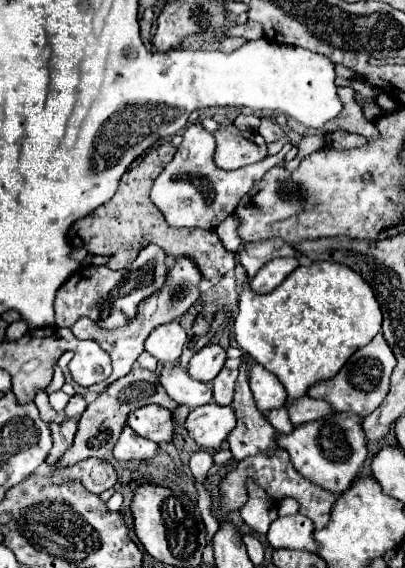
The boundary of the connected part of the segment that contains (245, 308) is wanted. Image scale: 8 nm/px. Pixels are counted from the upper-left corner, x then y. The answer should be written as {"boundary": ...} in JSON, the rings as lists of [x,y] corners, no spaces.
{"boundary":[[[340,262],[298,266],[270,294],[254,294],[244,286],[234,338],[240,348],[278,376],[288,398],[304,396],[316,380],[332,378],[344,362],[382,330],[382,310],[370,284]]]}

